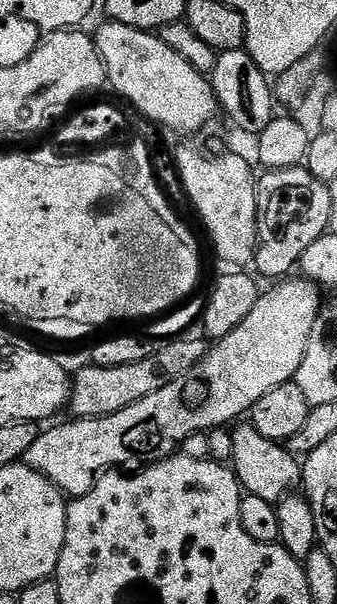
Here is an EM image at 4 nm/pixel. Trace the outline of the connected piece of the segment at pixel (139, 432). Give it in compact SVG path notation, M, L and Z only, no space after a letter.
M299 275L277 280L273 285L276 286L269 293L261 292L250 315L230 335L219 338L186 375L114 415L68 419L65 425L45 428L34 439L34 447L26 451L23 464L48 477L61 493L75 499L85 497L101 473L128 467L124 465L144 467L165 461L179 450L188 435L239 422L262 395L295 378L306 355L306 343L310 343L310 331L314 331L314 323L320 318L321 286Z

